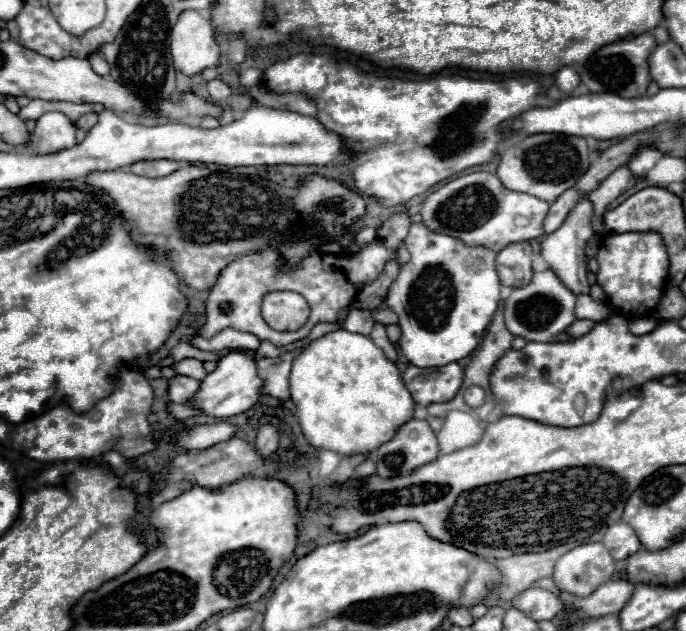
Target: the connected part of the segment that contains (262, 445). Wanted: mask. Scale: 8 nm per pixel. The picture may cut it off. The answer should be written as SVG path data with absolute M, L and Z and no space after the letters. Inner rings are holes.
M273 424L261 426L257 432L257 440L255 440L255 448L259 448L261 456L273 456L279 444L279 432Z

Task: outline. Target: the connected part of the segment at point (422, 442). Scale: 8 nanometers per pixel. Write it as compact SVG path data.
M409 420L399 428L397 436L383 446L379 446L373 454L377 464L377 476L405 476L423 464L439 458L439 444L425 420Z

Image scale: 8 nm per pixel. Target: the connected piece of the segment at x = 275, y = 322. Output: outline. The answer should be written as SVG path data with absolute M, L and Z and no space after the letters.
M267 296L263 318L275 330L299 330L309 318L309 304L303 296Z

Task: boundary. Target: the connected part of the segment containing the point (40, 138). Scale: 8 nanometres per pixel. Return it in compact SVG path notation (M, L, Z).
M45 112L35 126L31 148L37 154L51 154L77 144L75 124L63 112Z

